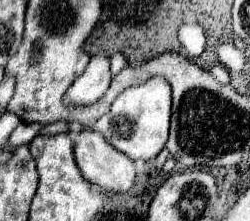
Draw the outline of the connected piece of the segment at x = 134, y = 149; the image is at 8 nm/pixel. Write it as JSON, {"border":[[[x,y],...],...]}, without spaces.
{"border":[[[156,76],[140,86],[126,88],[112,104],[110,112],[98,118],[94,124],[94,130],[100,132],[106,142],[110,142],[116,150],[126,154],[132,160],[150,160],[160,154],[160,150],[166,146],[168,140],[168,126],[170,126],[170,104],[172,104],[172,92],[170,84]]]}

